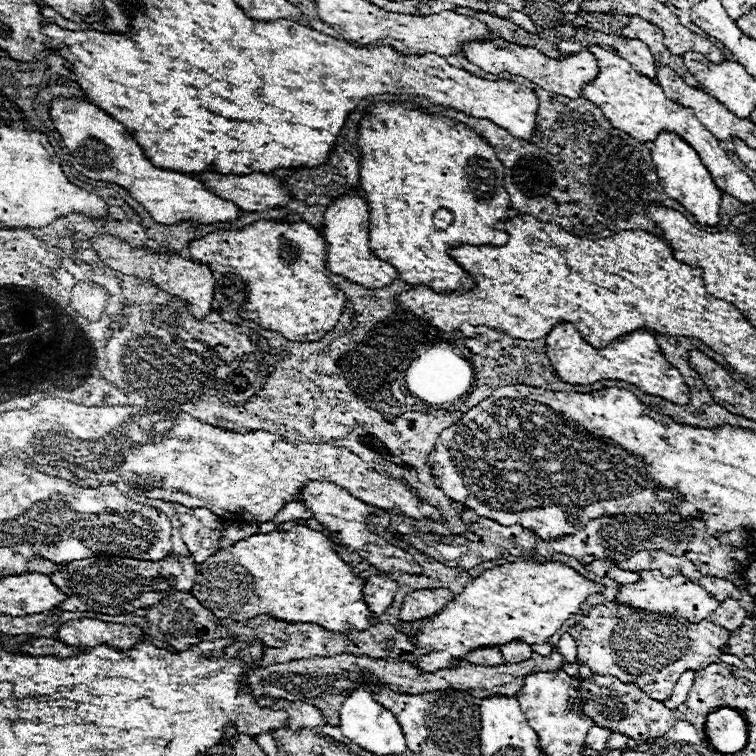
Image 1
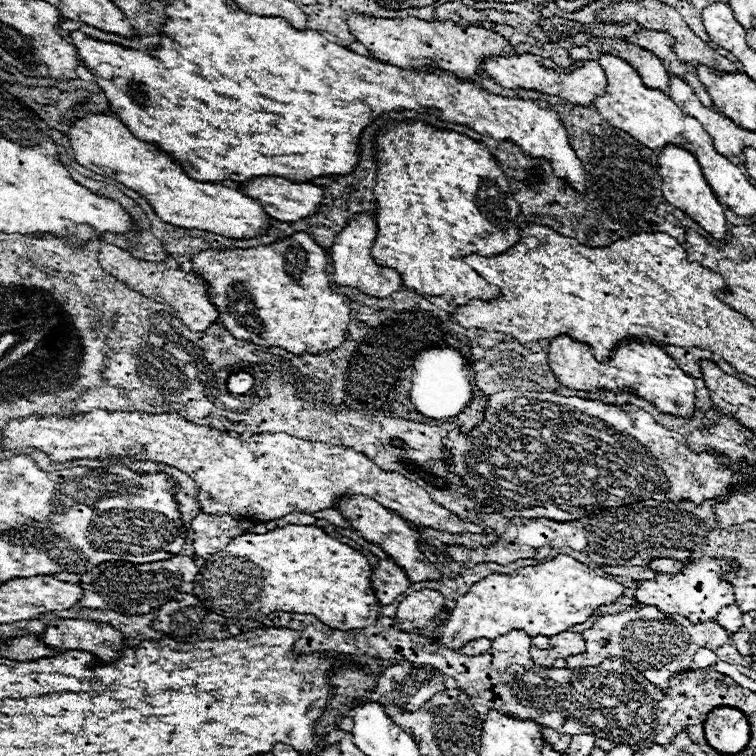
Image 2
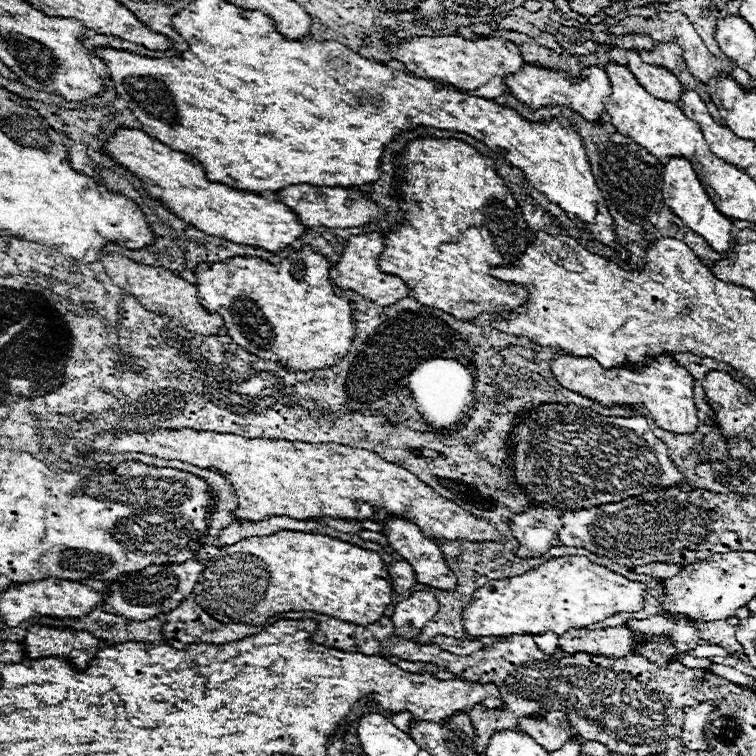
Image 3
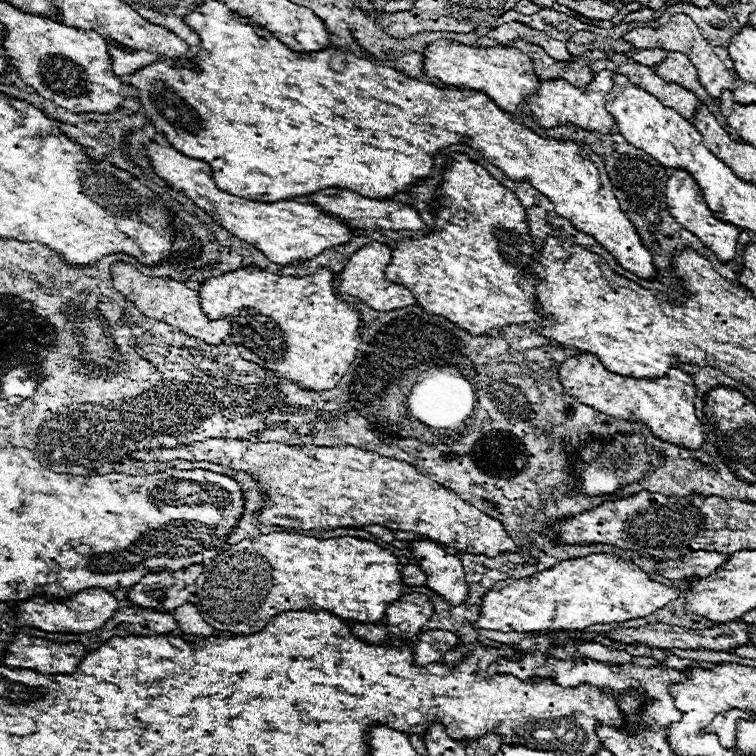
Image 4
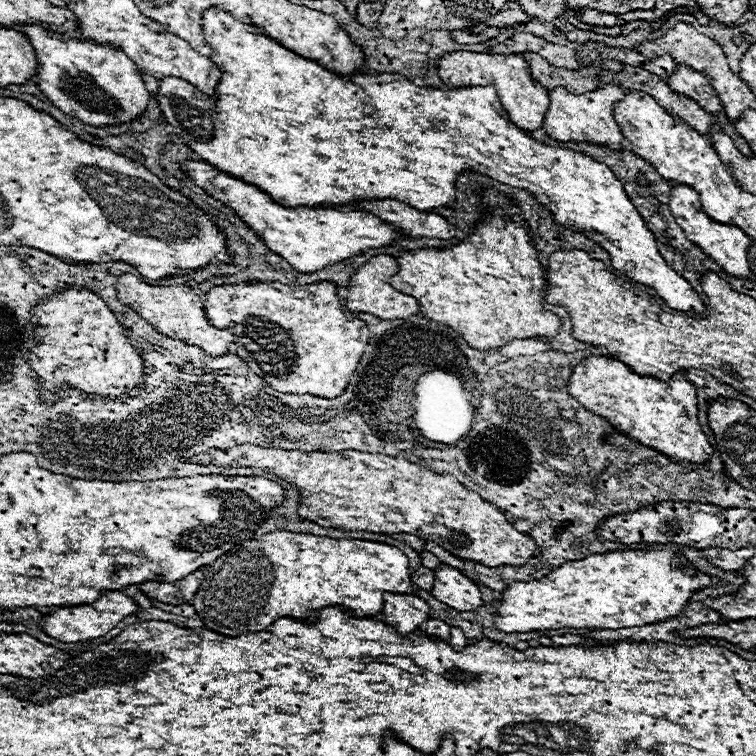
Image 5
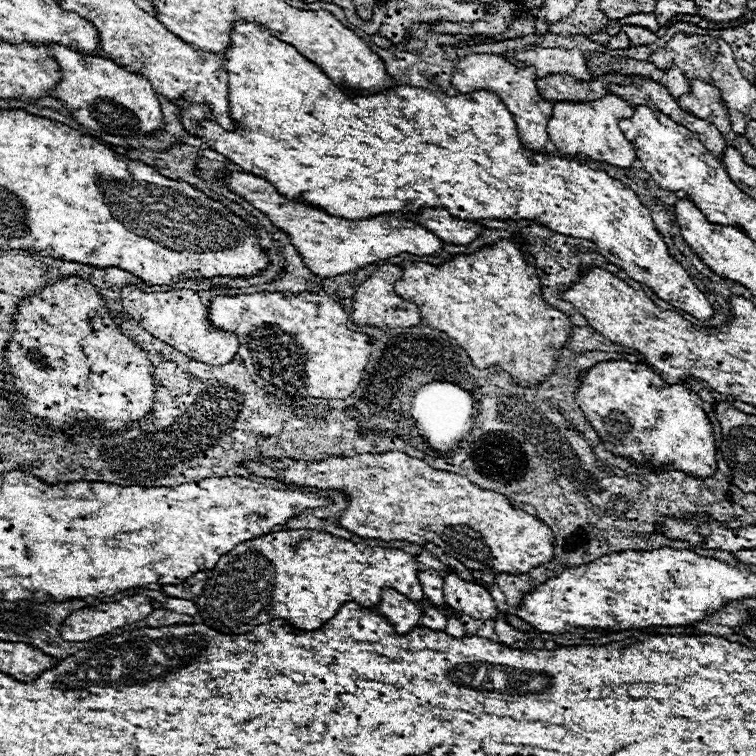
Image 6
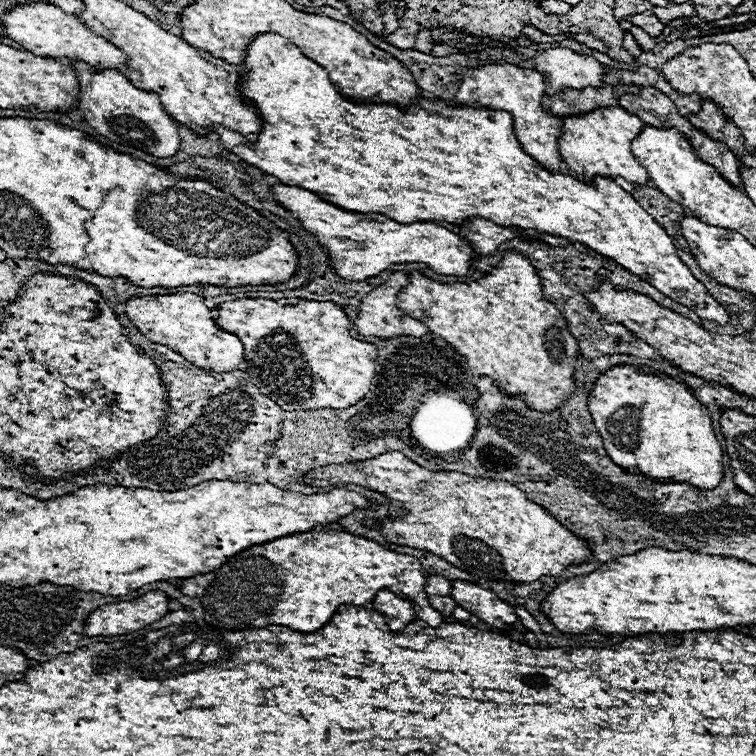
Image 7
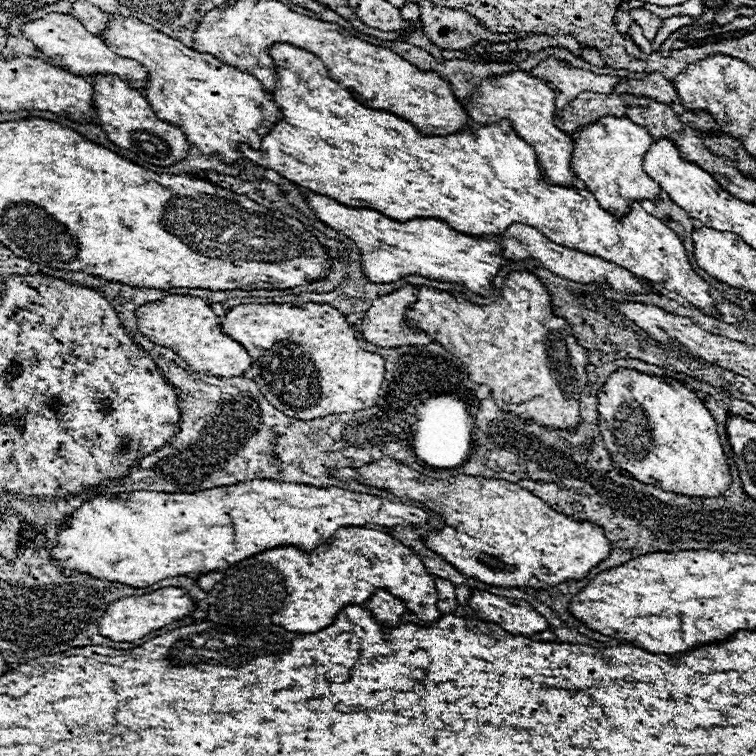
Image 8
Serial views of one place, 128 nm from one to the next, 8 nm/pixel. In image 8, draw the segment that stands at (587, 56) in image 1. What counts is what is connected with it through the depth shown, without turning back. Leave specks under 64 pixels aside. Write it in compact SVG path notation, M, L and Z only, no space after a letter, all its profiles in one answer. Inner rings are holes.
M604 116L596 124L586 126L578 134L574 134L574 156L572 168L580 180L584 180L586 188L594 194L604 210L622 218L630 212L632 202L650 200L656 202L660 196L660 186L644 172L642 158L652 148L654 140L646 128L632 124L628 118Z

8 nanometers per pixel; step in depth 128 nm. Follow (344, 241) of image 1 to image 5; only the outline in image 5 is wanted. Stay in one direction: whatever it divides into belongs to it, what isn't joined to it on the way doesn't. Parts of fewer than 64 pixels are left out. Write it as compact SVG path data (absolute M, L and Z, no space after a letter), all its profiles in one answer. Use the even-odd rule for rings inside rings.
M374 256L370 262L366 262L350 280L348 284L348 296L346 296L346 308L350 312L366 312L372 316L378 316L380 320L396 320L396 318L408 318L420 312L418 300L412 296L406 296L398 290L394 290L386 280L398 272L398 262L392 256Z

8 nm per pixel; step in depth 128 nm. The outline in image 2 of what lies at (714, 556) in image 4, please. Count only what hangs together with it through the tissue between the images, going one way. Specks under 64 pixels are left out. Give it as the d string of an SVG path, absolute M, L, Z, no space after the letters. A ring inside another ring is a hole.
M602 566L602 570L606 574L612 574L612 576L628 576L628 578L638 580L638 582L642 582L642 580L658 574L654 570L650 572L648 566Z

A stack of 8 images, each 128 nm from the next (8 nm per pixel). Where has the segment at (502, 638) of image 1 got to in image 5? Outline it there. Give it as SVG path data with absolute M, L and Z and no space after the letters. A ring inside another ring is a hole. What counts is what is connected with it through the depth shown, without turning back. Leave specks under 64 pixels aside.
M628 550L592 554L584 560L562 564L552 574L534 582L514 582L502 592L494 626L502 632L532 632L560 628L618 630L656 624L678 616L696 590L728 582L696 570L674 550Z

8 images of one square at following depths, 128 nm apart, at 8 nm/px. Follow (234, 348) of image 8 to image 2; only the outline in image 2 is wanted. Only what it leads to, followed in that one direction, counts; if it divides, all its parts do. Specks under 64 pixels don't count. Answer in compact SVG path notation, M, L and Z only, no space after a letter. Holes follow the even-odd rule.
M102 244L100 246L100 254L98 254L100 266L114 276L116 280L120 280L122 284L126 284L130 290L140 292L142 296L154 300L154 302L164 302L170 304L176 310L176 316L194 332L204 332L208 330L212 324L218 324L218 310L214 308L214 304L210 304L208 296L206 296L206 282L198 280L194 274L186 274L180 268L172 268L172 264L166 262L146 262L146 260L138 260L134 256L130 256L126 250L114 246L114 244Z

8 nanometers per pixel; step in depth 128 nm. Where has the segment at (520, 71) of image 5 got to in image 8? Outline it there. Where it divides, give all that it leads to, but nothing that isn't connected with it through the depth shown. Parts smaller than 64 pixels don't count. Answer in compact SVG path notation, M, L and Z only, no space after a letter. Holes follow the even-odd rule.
M508 72L498 78L482 80L474 98L462 100L462 104L466 106L470 118L478 124L498 124L504 118L510 120L512 130L536 150L544 178L556 186L572 186L572 180L576 178L570 164L574 146L572 138L554 126L556 98L554 90L546 82L530 76L528 72Z

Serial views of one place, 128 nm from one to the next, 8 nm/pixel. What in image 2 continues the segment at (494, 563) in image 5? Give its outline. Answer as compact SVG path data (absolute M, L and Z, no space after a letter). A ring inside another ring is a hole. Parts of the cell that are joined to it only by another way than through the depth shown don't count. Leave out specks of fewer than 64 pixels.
M92 410L84 416L76 418L58 418L58 416L48 416L48 418L20 418L8 422L4 426L4 438L2 438L4 448L38 448L50 456L52 462L72 462L72 460L100 460L112 464L112 458L116 456L130 456L134 460L152 460L152 462L162 462L168 466L174 466L188 476L192 476L198 486L200 486L200 504L204 512L214 512L218 516L230 514L230 516L242 516L250 520L278 520L286 514L292 512L304 512L304 514L314 514L318 510L334 508L340 496L368 496L382 504L384 508L402 514L408 522L414 526L426 526L434 530L444 530L450 534L486 534L486 530L478 524L466 524L454 512L448 508L436 504L424 488L420 488L416 482L408 480L406 476L398 472L388 472L378 468L366 454L356 452L346 446L332 446L324 442L308 442L302 438L288 436L284 432L280 434L254 434L248 440L236 438L236 434L230 432L220 432L208 426L196 426L190 424L188 420L182 420L180 416L164 416L164 414L142 414L142 412L104 412L104 410Z

